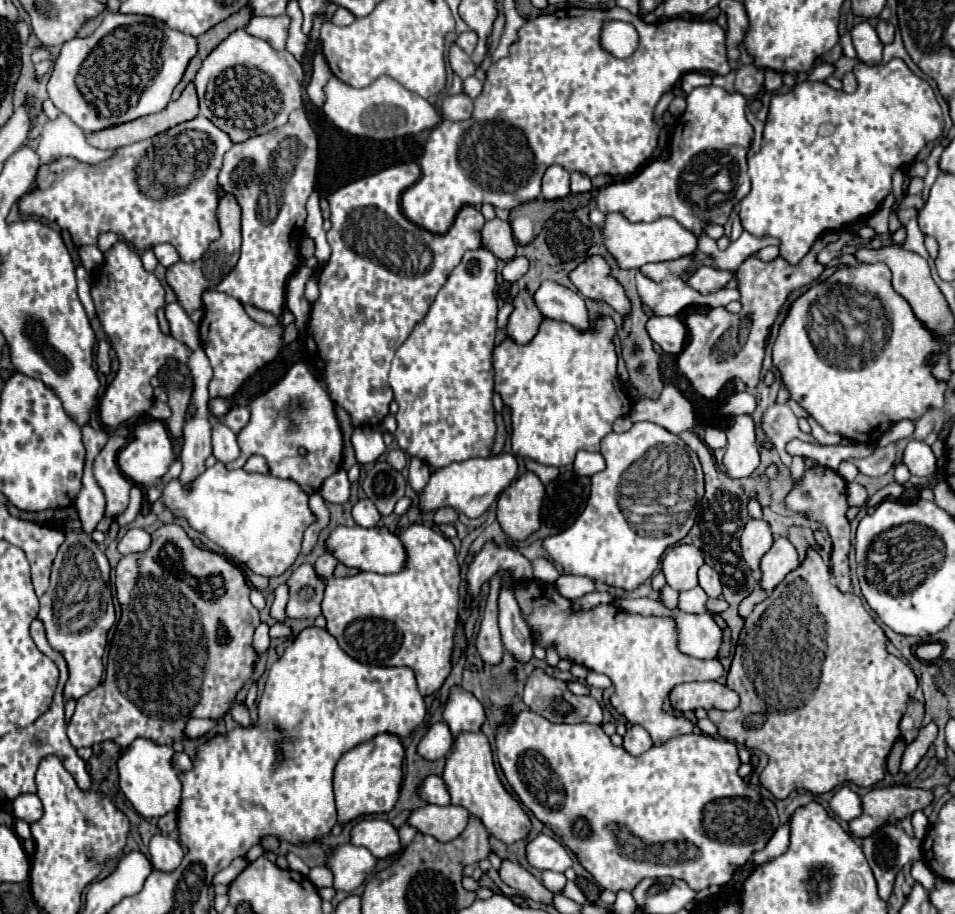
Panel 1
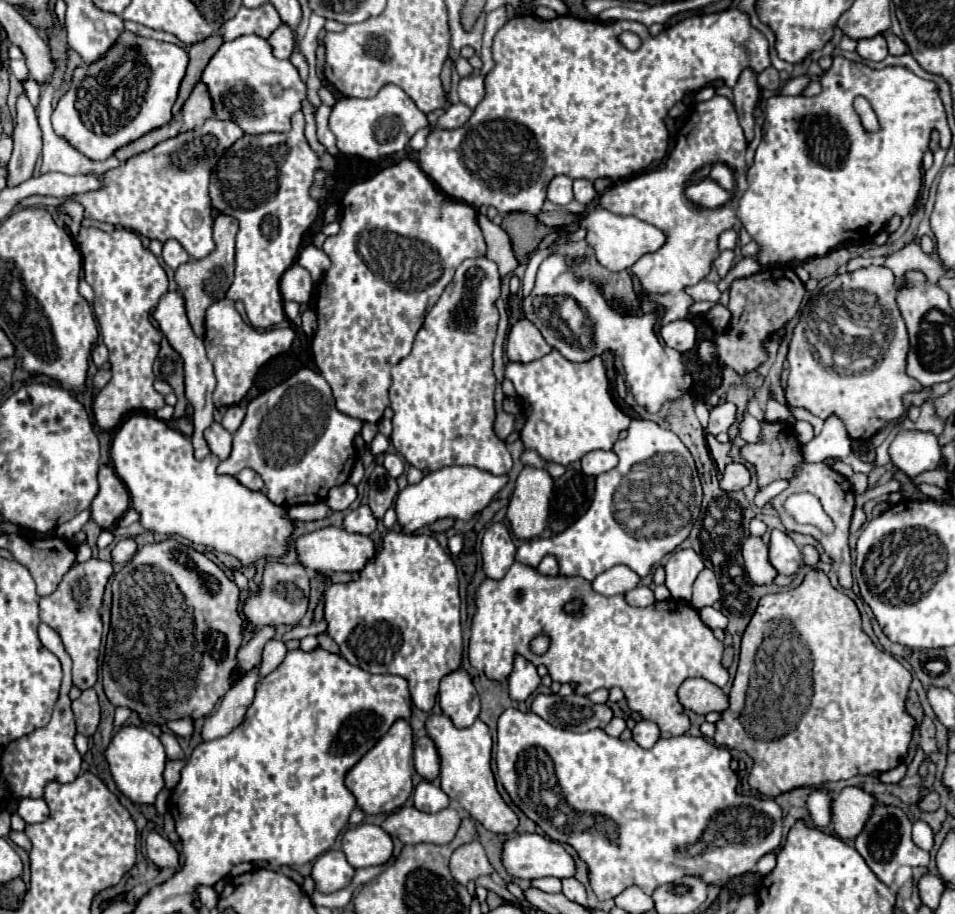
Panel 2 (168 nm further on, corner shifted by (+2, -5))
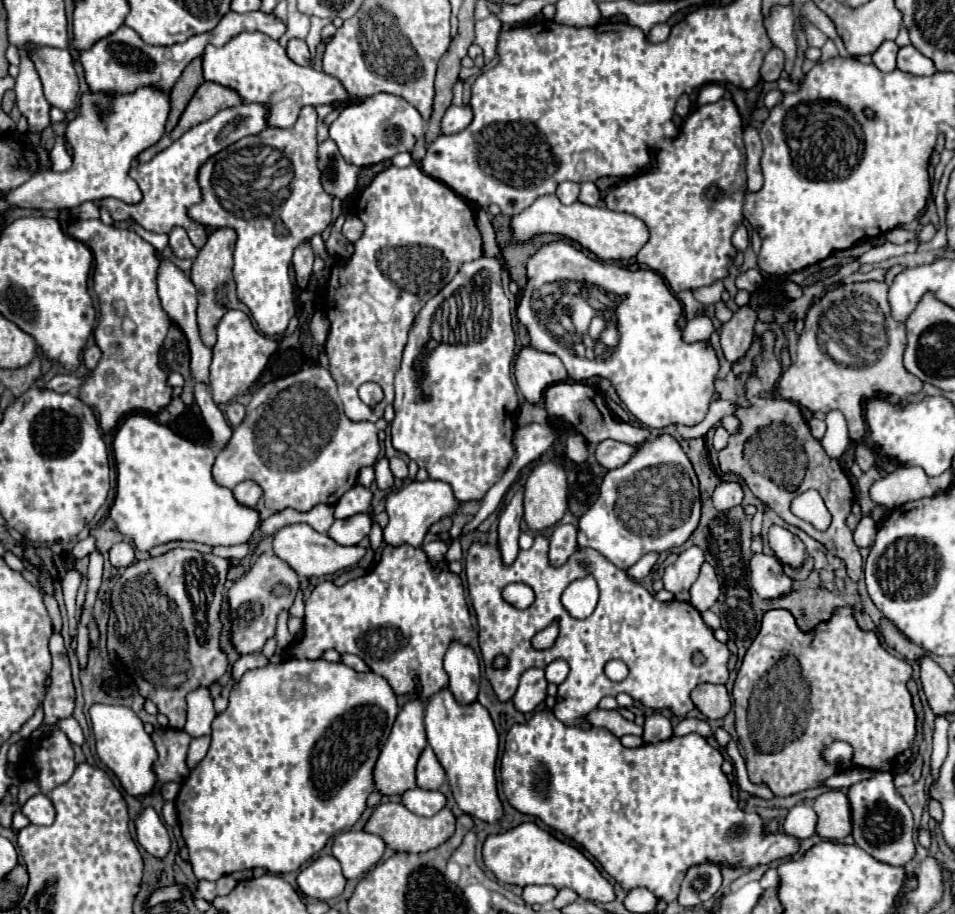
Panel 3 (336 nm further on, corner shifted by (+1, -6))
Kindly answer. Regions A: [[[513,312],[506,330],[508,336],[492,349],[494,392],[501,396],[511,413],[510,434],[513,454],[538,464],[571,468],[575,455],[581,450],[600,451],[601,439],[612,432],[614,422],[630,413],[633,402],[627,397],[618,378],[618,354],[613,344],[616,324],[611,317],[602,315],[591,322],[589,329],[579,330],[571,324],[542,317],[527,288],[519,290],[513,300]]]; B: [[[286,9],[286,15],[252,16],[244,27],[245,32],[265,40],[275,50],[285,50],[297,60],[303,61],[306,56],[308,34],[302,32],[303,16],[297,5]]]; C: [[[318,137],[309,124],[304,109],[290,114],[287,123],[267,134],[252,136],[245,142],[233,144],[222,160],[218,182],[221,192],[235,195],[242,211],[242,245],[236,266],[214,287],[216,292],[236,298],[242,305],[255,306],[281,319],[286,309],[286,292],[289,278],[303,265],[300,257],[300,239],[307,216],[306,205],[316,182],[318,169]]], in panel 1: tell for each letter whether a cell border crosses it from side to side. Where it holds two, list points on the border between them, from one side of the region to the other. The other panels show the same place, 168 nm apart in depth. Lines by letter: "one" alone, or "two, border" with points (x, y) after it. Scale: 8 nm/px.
A: two, border (542, 317), (536, 331), (526, 343), (518, 343), (508, 335)
B: two, border (286, 15), (289, 17), (287, 39), (285, 42), (286, 48)
C: one

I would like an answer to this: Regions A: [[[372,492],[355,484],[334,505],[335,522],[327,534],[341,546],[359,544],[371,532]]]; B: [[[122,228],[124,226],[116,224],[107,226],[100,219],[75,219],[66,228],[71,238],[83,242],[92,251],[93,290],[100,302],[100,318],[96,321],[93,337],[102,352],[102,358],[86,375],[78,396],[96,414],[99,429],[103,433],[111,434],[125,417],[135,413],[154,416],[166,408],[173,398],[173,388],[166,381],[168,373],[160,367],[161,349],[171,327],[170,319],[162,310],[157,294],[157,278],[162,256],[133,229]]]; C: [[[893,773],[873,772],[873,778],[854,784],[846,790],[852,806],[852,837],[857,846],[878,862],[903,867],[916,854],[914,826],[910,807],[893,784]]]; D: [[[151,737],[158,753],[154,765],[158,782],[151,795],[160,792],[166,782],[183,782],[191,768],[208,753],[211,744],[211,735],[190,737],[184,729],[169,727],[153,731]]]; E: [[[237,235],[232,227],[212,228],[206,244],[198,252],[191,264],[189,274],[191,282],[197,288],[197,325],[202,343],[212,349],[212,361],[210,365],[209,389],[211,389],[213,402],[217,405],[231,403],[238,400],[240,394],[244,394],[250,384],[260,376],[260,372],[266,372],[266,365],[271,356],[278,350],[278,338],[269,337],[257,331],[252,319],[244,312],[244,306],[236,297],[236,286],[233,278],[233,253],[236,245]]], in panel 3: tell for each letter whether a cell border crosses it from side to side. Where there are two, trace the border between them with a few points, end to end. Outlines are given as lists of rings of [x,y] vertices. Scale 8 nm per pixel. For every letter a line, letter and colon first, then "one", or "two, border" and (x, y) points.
A: two, border (369, 512), (361, 511), (349, 517), (335, 519)
B: one
C: one
D: two, border (192, 737), (186, 754), (187, 766), (190, 769)
E: two, border (239, 310), (231, 308), (218, 320), (215, 327), (216, 340), (212, 348)

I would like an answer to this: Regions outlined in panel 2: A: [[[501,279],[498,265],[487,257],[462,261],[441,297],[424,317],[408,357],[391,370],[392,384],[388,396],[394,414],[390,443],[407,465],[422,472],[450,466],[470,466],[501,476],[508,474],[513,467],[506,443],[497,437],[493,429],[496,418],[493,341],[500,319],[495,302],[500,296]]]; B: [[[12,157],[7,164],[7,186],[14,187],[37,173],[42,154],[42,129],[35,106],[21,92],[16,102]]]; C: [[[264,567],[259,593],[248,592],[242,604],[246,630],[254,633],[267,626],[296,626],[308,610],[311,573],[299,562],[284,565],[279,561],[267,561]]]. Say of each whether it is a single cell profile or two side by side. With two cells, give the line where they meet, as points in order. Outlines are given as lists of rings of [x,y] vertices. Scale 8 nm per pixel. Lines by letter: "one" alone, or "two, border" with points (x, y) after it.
A: one
B: one
C: one

